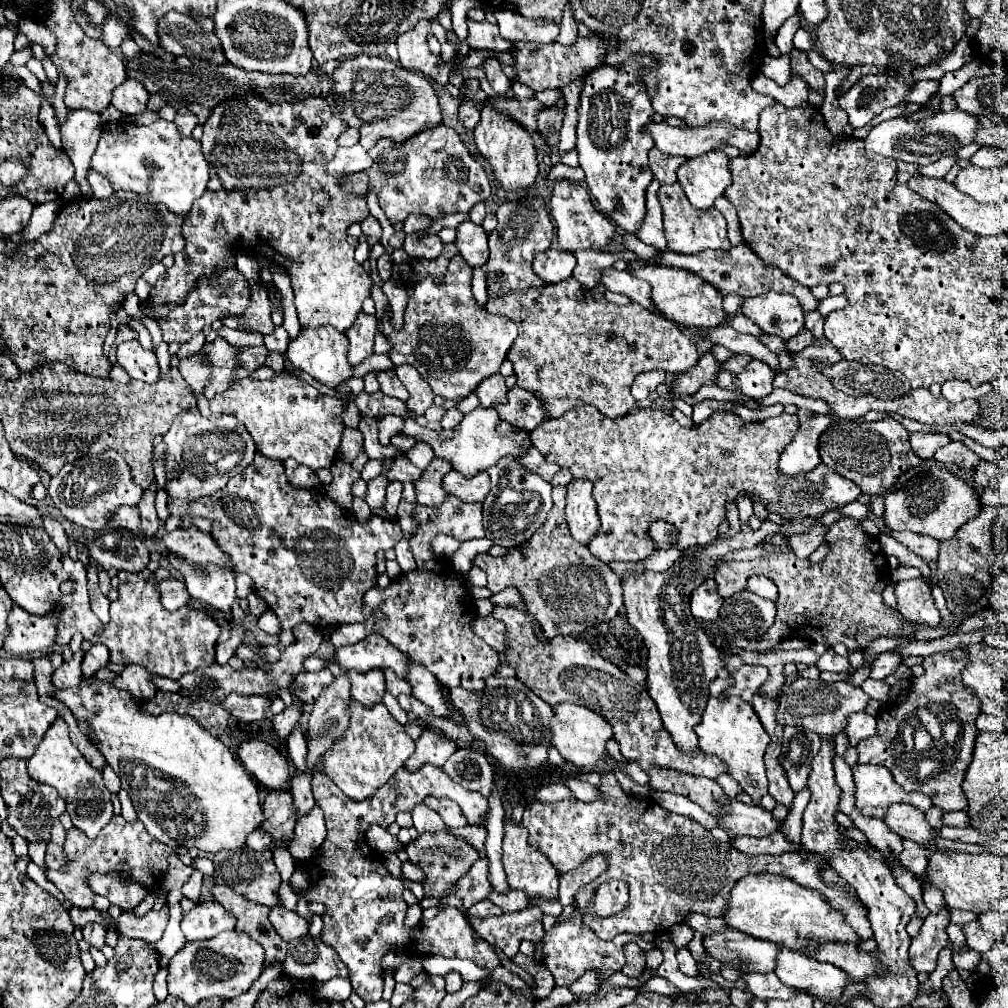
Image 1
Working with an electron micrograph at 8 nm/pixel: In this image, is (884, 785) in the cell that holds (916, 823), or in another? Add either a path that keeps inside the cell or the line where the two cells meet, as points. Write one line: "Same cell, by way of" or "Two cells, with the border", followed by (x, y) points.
Two cells, with the border (883, 821), (885, 815), (888, 813), (889, 807), (894, 804), (914, 805), (915, 807), (921, 809), (921, 811), (925, 812)

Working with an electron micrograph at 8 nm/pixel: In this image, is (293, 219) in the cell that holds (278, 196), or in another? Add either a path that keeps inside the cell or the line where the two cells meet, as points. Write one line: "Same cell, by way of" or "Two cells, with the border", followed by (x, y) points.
Same cell, by way of (283, 209)

